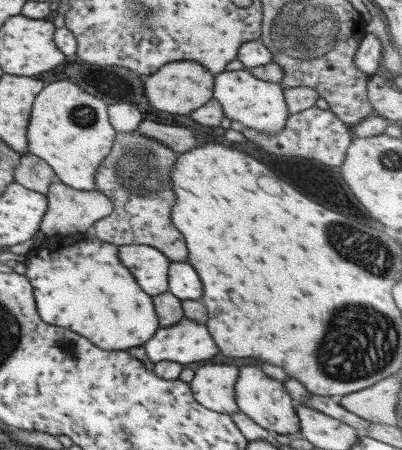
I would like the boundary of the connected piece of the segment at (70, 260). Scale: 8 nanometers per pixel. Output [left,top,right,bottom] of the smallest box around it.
[24,231,159,351]

